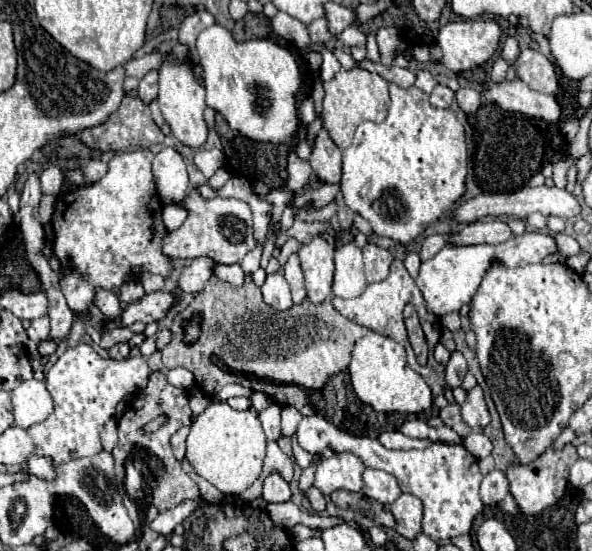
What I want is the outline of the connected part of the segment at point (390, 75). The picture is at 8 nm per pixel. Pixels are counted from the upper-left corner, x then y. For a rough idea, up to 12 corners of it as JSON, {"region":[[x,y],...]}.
{"region":[[360,62],[366,70],[382,74],[388,82],[396,82],[402,88],[410,88],[416,82],[416,74],[410,68],[386,68]]}

